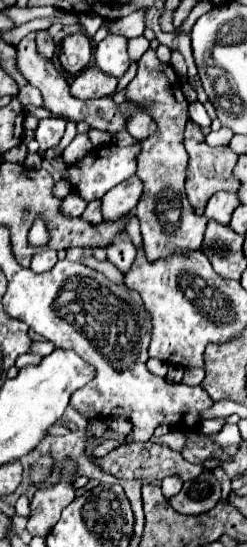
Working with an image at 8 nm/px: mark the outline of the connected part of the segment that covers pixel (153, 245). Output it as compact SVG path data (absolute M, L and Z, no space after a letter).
M148 49L144 57L138 61L136 77L126 87L126 101L144 109L144 113L148 113L158 125L154 135L140 141L138 171L136 171L136 175L144 183L144 193L136 207L136 215L142 227L146 257L148 261L156 261L172 253L186 253L192 249L200 249L204 237L204 225L208 219L204 215L196 215L184 191L188 153L182 141L184 141L184 125L188 121L188 101L180 91L180 81L172 65L162 63L156 57L156 53Z

